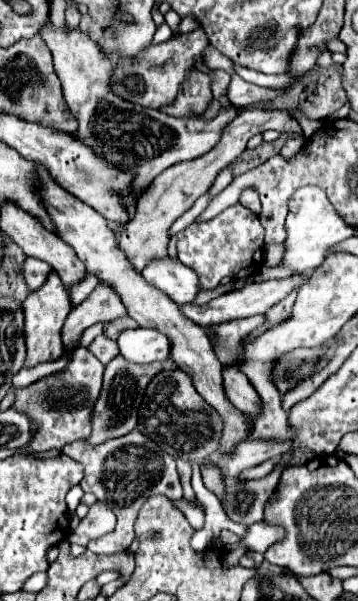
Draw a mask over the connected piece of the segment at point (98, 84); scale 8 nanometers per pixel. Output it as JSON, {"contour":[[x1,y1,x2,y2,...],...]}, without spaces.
{"contour":[[45,20,41,24,39,34,53,52,55,72,59,74,59,80,63,84,65,100,75,118,79,120,77,136,109,162,121,164,123,168,133,170,137,174,133,182,133,194,125,196,129,216,135,214,137,198,153,182,155,176,159,176,175,162,191,158,195,160,207,154,219,142,223,128,239,114,237,106,223,106,213,120,205,120,203,116,173,118,159,110,123,102,109,90,113,62,103,54,101,46,91,40,89,34,85,34,79,26,69,28,67,24,63,24,57,28,51,24,51,20]]}

